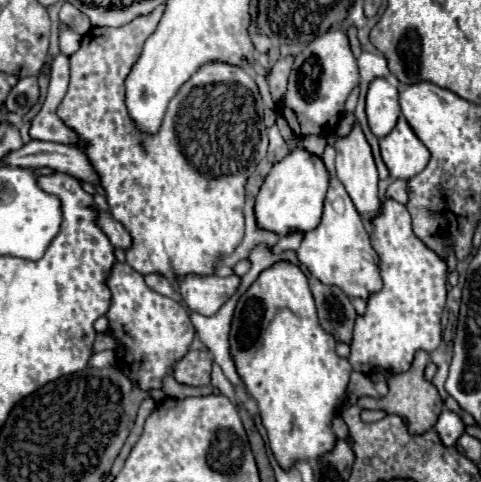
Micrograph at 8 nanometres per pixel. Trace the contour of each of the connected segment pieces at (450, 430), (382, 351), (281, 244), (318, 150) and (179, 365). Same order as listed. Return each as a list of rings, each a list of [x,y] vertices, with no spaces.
[[[444,410],[442,414],[440,414],[440,418],[438,418],[438,422],[436,422],[436,432],[440,434],[440,438],[442,438],[442,444],[444,446],[454,446],[456,444],[456,440],[464,434],[464,422],[462,422],[462,418],[456,414],[456,412],[452,412],[452,410]]]
[[[392,198],[380,204],[380,212],[372,218],[370,232],[372,248],[380,256],[382,290],[368,296],[364,314],[358,314],[354,336],[350,342],[352,354],[348,362],[352,370],[370,376],[376,368],[386,370],[390,376],[408,370],[412,356],[418,350],[432,352],[442,342],[440,316],[446,302],[446,260],[430,250],[414,232],[406,206]]]
[[[292,232],[288,236],[282,236],[276,244],[274,244],[274,252],[282,252],[282,250],[296,250],[300,246],[300,240],[304,240],[304,234],[300,232]]]
[[[304,136],[302,138],[302,144],[308,152],[316,154],[316,156],[322,156],[324,152],[324,146],[326,146],[326,138],[324,136]]]
[[[190,350],[184,358],[180,358],[172,366],[172,376],[180,384],[206,386],[210,384],[210,368],[212,368],[212,358],[208,356],[208,352]]]

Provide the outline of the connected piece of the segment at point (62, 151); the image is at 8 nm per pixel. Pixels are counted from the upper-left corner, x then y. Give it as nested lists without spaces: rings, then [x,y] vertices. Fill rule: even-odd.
[[[30,140],[30,142],[24,144],[20,150],[10,152],[8,158],[6,158],[6,162],[2,162],[2,166],[4,166],[4,164],[22,166],[22,168],[42,168],[42,166],[48,166],[48,168],[52,168],[52,170],[68,172],[68,174],[72,174],[72,176],[76,176],[76,178],[80,178],[80,180],[84,180],[84,182],[100,184],[100,176],[96,176],[96,168],[92,168],[92,164],[88,164],[88,156],[84,156],[82,148],[78,148],[78,146],[68,146],[68,144],[58,144],[58,142],[44,142],[44,140]]]

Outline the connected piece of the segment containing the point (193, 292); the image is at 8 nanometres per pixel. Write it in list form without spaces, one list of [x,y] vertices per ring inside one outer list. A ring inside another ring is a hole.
[[[188,274],[176,278],[178,292],[184,300],[184,304],[202,316],[212,316],[218,312],[218,308],[236,292],[240,284],[238,276],[198,276],[198,274]]]

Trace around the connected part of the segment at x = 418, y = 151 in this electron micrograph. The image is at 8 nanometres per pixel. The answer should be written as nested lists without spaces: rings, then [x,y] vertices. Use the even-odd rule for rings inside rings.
[[[400,116],[396,128],[380,140],[380,150],[392,178],[410,180],[420,174],[430,160],[428,148],[420,142],[404,116]]]

